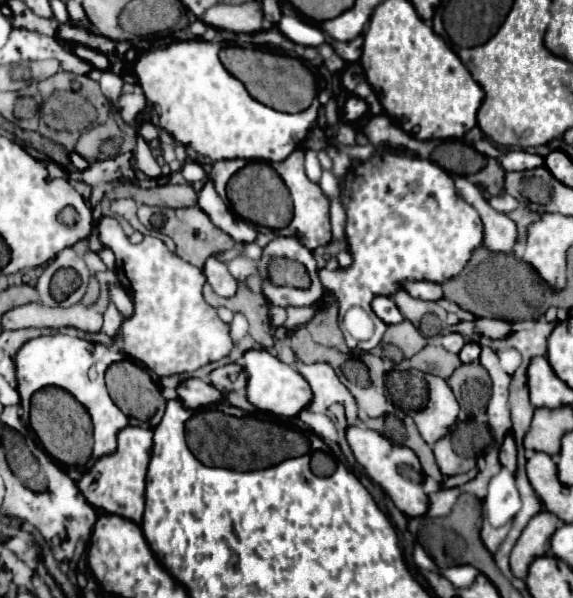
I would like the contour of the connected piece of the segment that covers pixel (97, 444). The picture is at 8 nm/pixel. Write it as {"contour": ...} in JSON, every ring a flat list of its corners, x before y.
{"contour":[[42,335,36,339,26,341,20,351,16,353,16,377,18,377,18,395,20,395,20,405,23,409,22,418,29,418,30,400,32,393,36,393,42,387,54,385,62,387,68,393,72,393,90,413,92,423,94,423,94,451,92,451,92,461,96,461,102,455,110,455,116,451,114,439,116,433,128,425,128,417,114,407,106,385,104,385,104,371,108,365,116,359,116,349,108,349,102,345,92,345,84,339,68,337,68,335]]}

